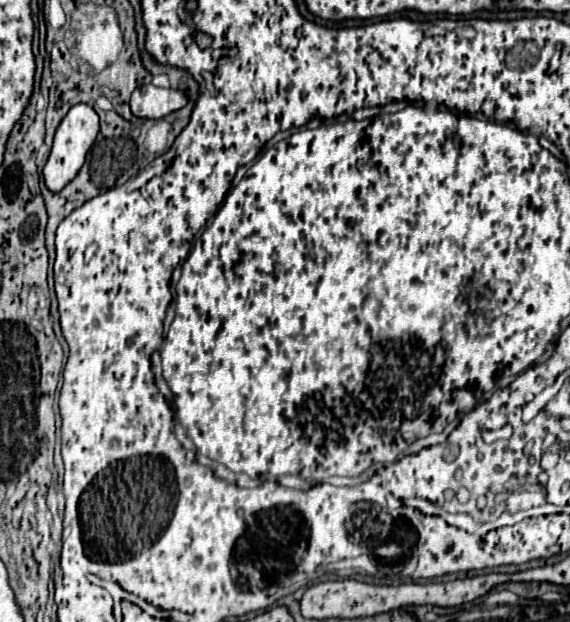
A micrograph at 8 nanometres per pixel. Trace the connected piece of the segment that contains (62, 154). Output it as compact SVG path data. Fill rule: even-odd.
M89 104L73 106L69 110L69 114L61 120L61 124L55 132L55 138L53 138L51 154L49 154L47 164L43 168L43 178L45 178L45 184L51 192L59 192L61 188L65 188L77 176L77 172L83 166L97 134L99 134L99 116ZM61 172L69 172L69 176L61 176Z

